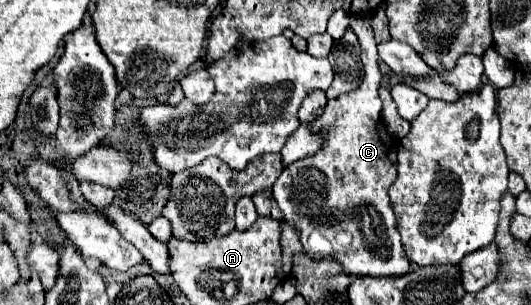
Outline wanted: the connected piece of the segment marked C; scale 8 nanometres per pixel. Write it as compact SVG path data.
M350 18L350 28L362 46L364 80L358 90L336 100L328 100L324 114L310 122L312 132L322 132L326 148L288 166L272 186L284 220L300 232L300 242L310 258L336 258L352 276L398 278L414 270L406 258L396 216L388 202L388 186L396 180L398 142L388 136L382 124L382 102L378 88L382 84L376 40L368 18Z

